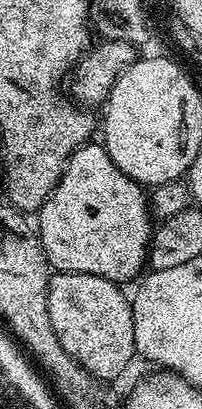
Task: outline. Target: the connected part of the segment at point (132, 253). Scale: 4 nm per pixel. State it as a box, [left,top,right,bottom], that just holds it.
[39,141,151,285]

